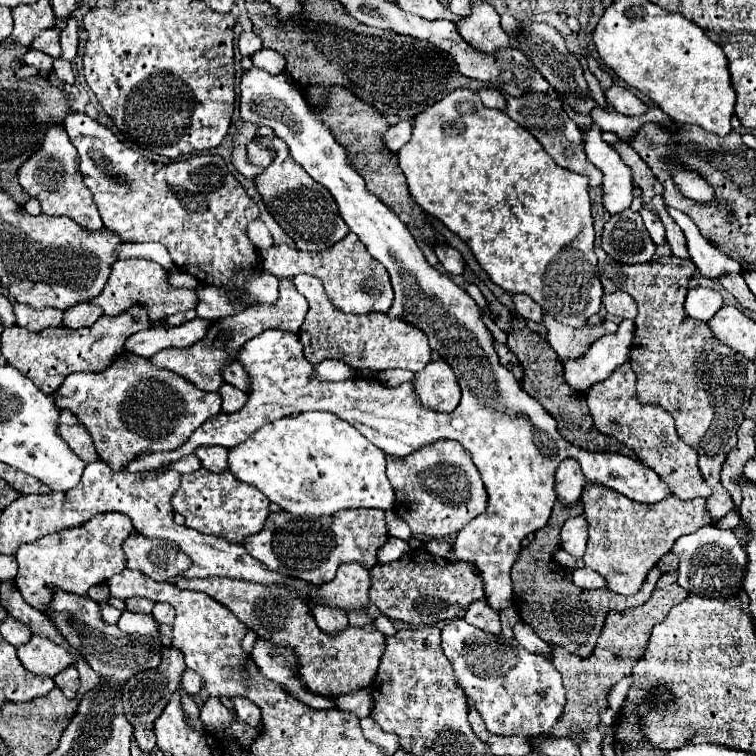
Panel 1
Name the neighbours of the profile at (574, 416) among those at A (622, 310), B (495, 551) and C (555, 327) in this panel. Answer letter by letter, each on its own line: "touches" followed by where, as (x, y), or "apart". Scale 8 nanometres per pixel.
A: apart
B: touches (560, 433)
C: touches (554, 349)

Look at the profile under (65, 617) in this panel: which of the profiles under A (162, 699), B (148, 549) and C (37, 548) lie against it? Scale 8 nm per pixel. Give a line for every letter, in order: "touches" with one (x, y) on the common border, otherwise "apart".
A: touches (146, 669)
B: apart
C: touches (66, 592)

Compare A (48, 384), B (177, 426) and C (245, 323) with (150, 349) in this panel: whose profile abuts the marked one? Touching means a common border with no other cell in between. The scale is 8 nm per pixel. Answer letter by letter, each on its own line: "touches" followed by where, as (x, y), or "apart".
A: touches (132, 335)
B: touches (137, 354)
C: touches (183, 346)

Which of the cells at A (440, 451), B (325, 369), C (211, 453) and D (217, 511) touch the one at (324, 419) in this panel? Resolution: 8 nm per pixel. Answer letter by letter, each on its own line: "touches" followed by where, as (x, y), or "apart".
A: touches (389, 481)
B: apart
C: touches (227, 460)
D: touches (249, 484)

